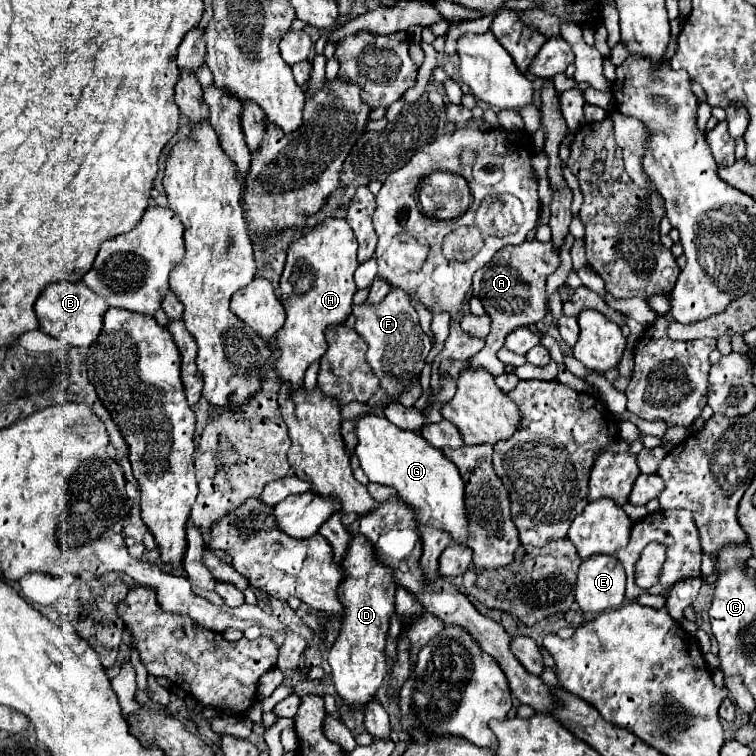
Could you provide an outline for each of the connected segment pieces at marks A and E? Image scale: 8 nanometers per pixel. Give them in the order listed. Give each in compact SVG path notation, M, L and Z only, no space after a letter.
M524 241L516 247L506 247L494 255L492 263L478 269L474 273L472 295L480 299L486 313L492 319L492 331L486 337L484 347L470 359L470 369L486 369L494 377L504 373L504 363L496 357L502 349L504 339L510 331L522 325L538 323L546 315L546 279L552 275L560 265L560 255L554 249L554 243L540 243L540 241Z
M592 555L578 569L576 601L582 611L604 611L624 603L624 567L614 555Z

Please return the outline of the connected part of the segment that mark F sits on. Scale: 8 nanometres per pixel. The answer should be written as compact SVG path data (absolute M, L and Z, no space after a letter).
M392 288L380 303L360 303L352 307L356 317L356 331L366 339L368 353L366 359L380 379L382 389L388 397L402 395L410 381L420 377L424 361L430 351L430 337L422 331L418 323L418 313L412 307L406 293L401 288Z

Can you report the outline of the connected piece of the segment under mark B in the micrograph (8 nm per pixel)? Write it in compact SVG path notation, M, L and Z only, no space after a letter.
M82 281L78 283L52 283L34 303L34 311L40 323L40 331L52 335L72 347L88 347L100 335L100 317L108 309L108 303L92 293Z

